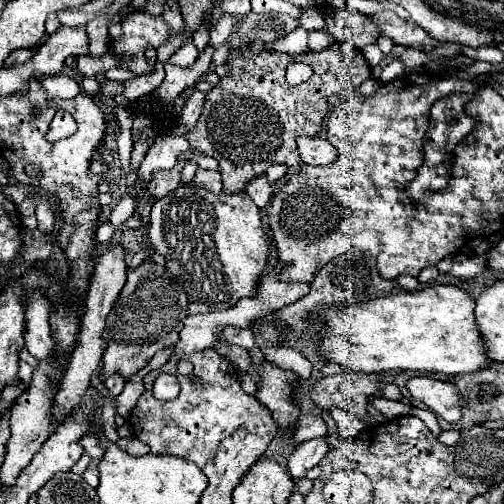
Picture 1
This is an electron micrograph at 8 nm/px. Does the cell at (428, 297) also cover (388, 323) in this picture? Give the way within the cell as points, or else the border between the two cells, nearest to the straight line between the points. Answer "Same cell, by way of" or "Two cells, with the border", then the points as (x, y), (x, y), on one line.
Same cell, by way of (413, 327)

